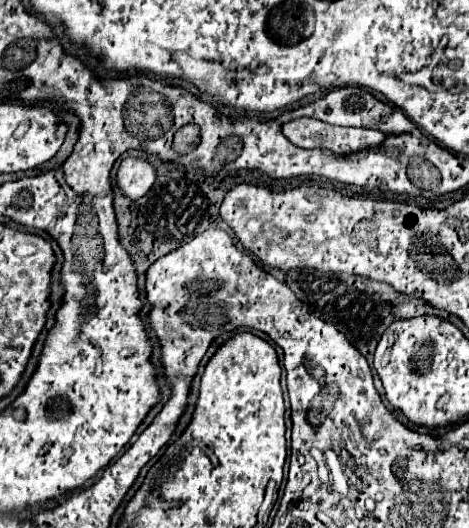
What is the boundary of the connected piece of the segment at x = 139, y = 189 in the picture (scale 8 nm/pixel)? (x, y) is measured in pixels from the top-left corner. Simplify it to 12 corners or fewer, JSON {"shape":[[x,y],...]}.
{"shape":[[124,158],[118,186],[130,200],[142,198],[156,168],[142,158]]}

